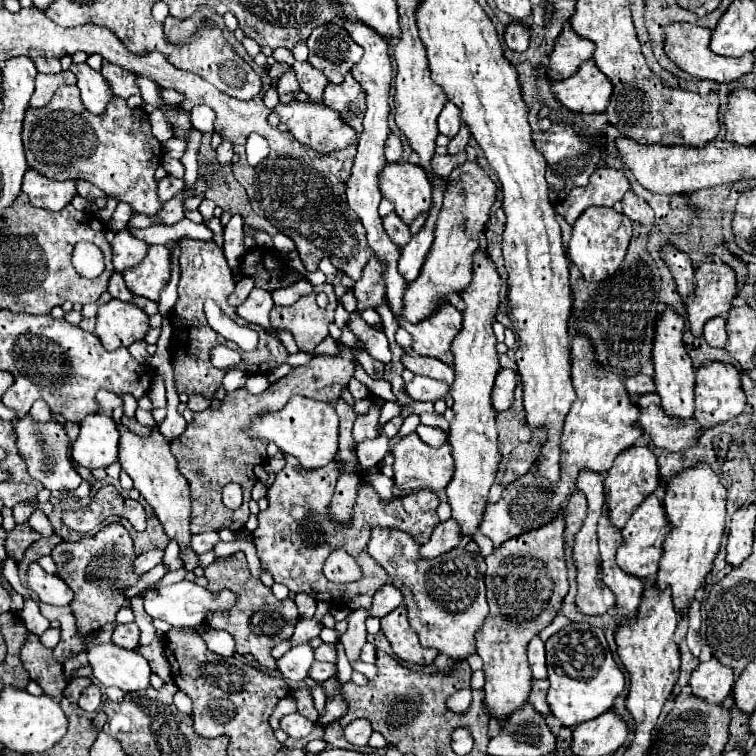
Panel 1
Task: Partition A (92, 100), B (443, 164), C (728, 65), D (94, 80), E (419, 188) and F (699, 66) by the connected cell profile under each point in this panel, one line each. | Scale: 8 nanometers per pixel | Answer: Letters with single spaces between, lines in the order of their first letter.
A D
B
C F
E

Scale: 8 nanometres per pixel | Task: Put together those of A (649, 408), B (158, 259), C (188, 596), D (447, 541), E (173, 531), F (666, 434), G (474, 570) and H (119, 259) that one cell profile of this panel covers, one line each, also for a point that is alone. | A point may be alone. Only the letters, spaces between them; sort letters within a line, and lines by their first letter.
A F
B
C
D
E
G
H

